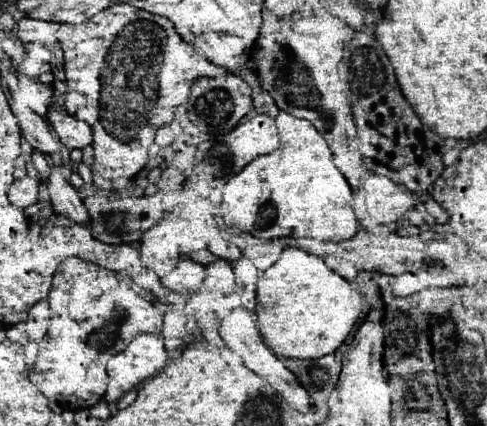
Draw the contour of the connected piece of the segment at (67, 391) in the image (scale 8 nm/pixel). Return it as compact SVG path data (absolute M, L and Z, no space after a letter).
M68 256L58 266L54 274L52 292L48 294L48 302L52 308L52 320L48 332L38 342L38 358L30 366L28 380L30 384L34 384L36 392L44 394L50 402L60 404L64 410L88 410L96 400L104 398L104 392L108 390L108 358L124 350L136 334L160 332L164 324L158 308L154 308L154 304L150 304L150 298L138 292L138 288L132 282L126 282L116 272L102 268L94 262L86 262L78 256Z

